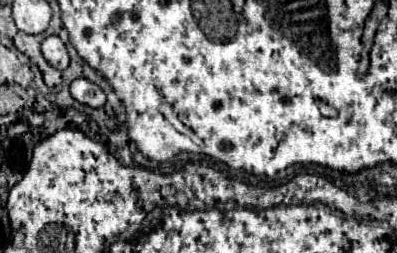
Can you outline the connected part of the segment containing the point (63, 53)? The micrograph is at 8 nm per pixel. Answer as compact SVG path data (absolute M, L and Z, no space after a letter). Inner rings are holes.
M51 35L47 37L43 43L41 43L41 53L43 57L47 59L47 63L59 71L65 71L67 65L69 65L69 55L67 55L67 49L65 49L65 43L57 37L57 35Z

